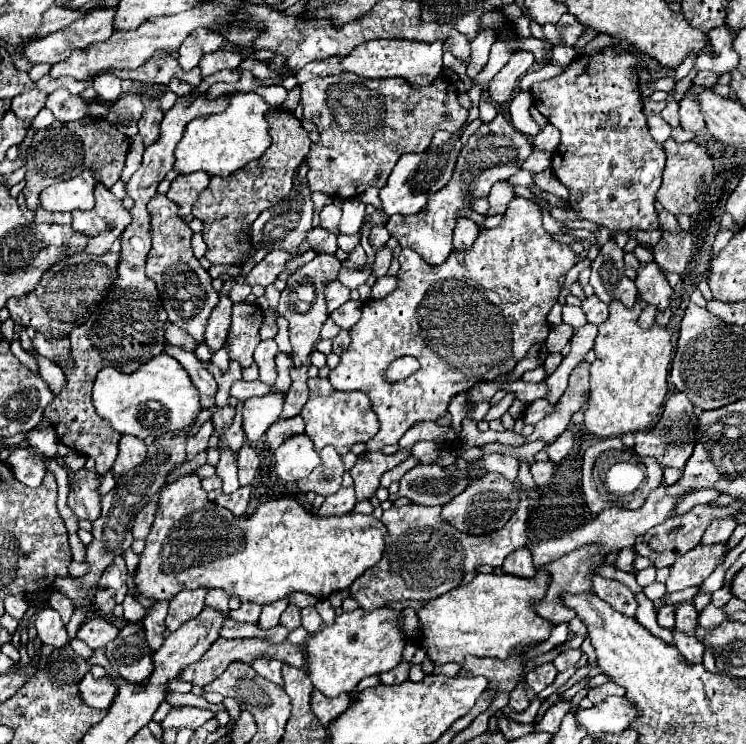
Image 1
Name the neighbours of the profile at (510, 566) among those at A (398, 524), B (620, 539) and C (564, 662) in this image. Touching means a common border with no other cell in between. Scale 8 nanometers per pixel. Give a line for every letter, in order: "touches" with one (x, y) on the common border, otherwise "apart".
A: touches (512, 553)
B: touches (531, 558)
C: apart

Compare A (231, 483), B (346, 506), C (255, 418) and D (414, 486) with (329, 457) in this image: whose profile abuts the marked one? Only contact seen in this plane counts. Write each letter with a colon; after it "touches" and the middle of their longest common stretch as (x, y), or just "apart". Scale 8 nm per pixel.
A: apart
B: touches (335, 492)
C: apart
D: apart

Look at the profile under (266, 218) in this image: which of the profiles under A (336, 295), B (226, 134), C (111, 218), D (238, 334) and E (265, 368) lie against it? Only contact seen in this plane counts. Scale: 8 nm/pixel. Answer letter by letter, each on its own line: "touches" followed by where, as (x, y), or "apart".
A: apart
B: apart
C: apart
D: apart
E: apart

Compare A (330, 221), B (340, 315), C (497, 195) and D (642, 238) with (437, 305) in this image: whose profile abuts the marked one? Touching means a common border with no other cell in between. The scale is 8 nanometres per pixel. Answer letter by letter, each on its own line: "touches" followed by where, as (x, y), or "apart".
A: apart
B: touches (359, 318)
C: touches (507, 205)
D: apart

